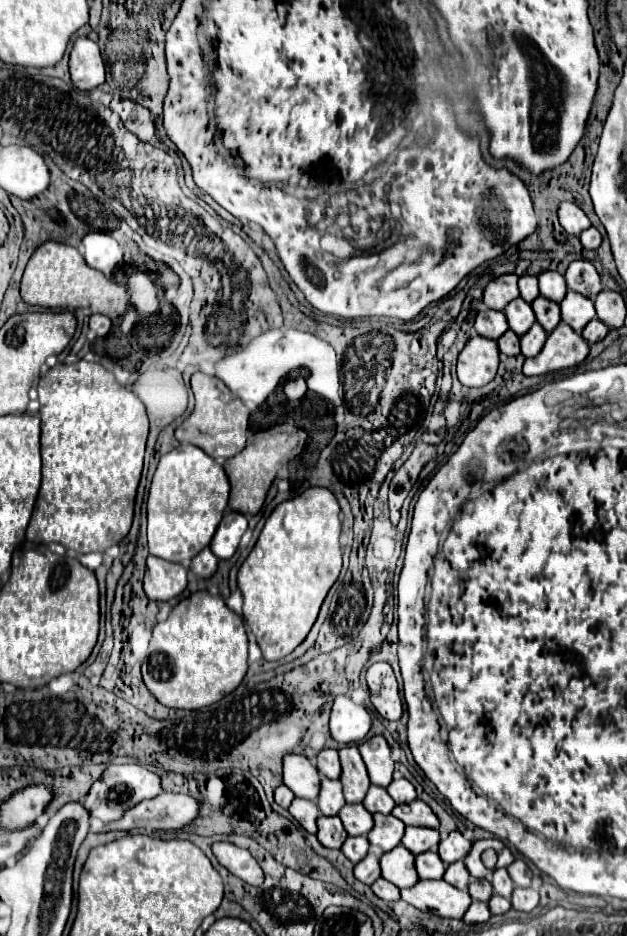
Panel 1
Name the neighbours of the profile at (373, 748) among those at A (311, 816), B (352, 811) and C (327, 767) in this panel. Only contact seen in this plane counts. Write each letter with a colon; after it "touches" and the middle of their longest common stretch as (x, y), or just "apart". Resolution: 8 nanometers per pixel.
A: apart
B: apart
C: apart

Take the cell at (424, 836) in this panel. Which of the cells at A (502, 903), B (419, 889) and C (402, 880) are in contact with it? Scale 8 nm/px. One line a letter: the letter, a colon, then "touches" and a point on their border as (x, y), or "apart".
A: apart
B: apart
C: touches (408, 849)

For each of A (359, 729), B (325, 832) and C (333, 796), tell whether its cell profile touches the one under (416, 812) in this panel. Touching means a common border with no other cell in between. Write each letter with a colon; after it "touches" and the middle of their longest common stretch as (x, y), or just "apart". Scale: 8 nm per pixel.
A: apart
B: apart
C: apart

